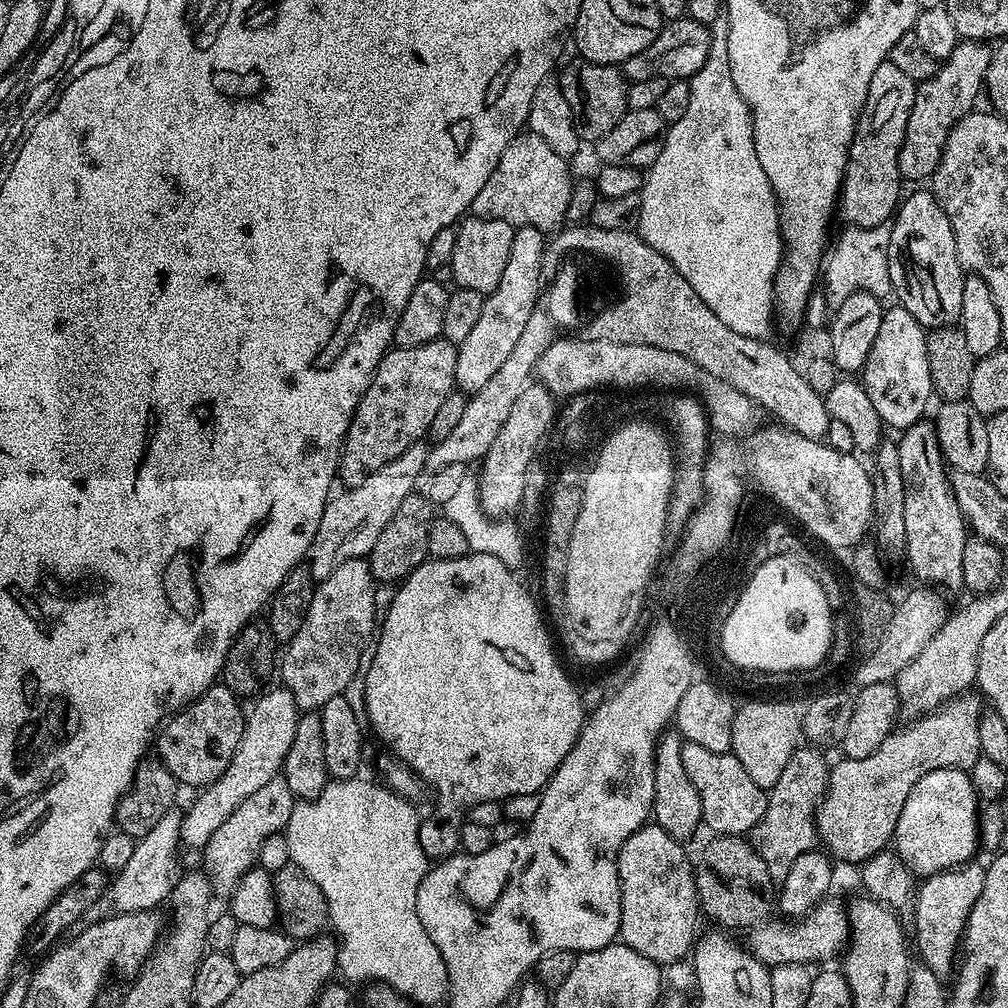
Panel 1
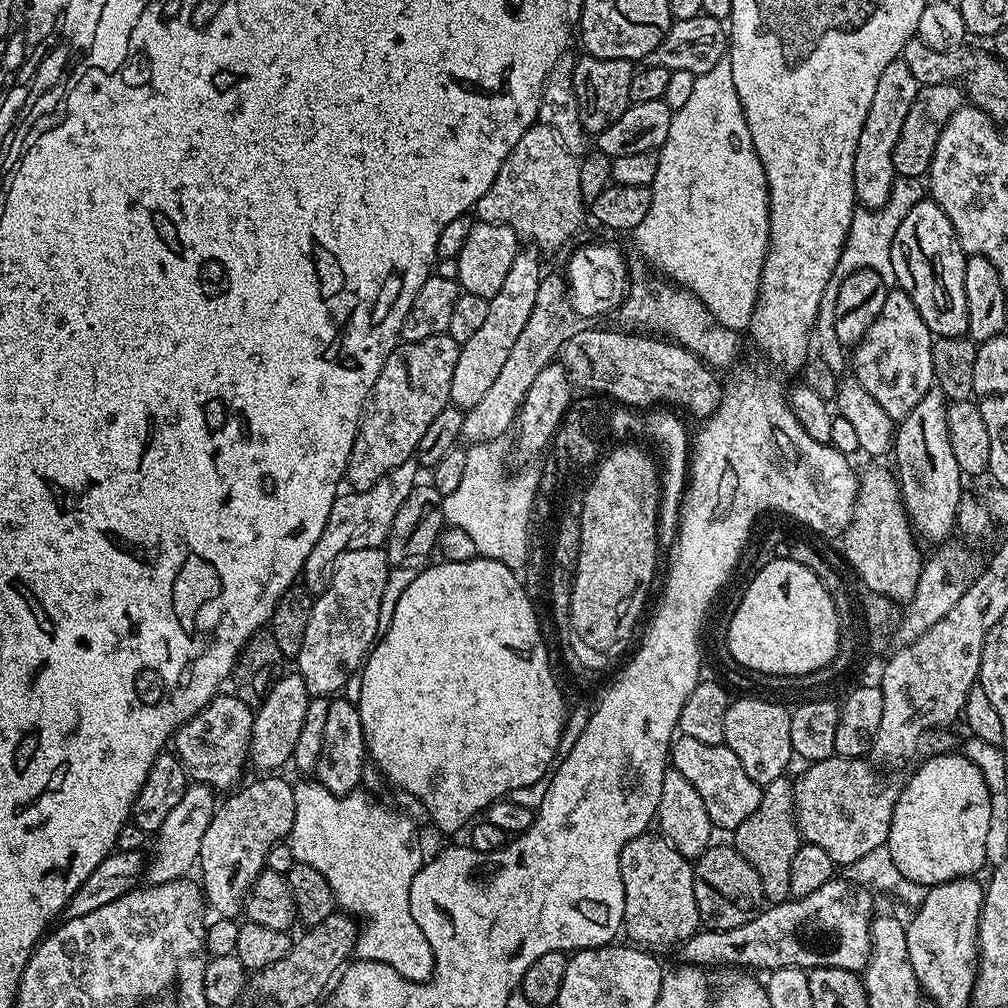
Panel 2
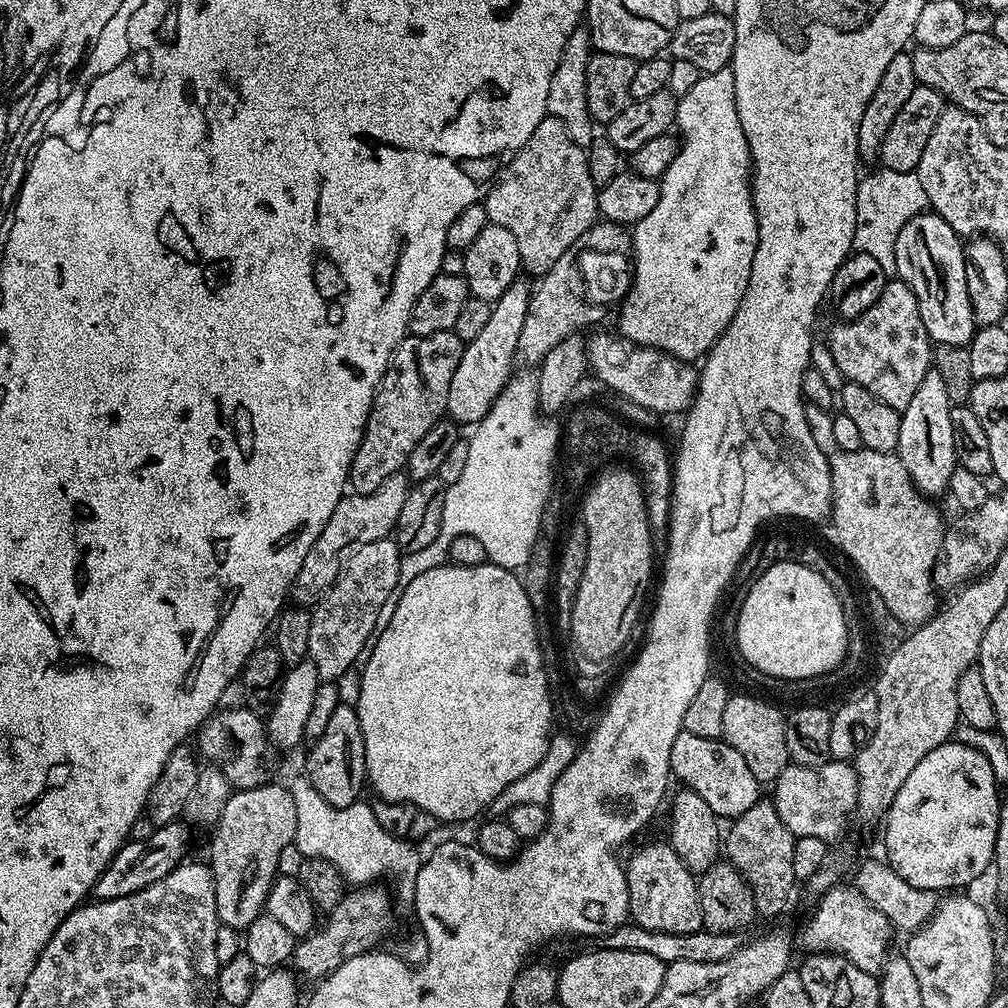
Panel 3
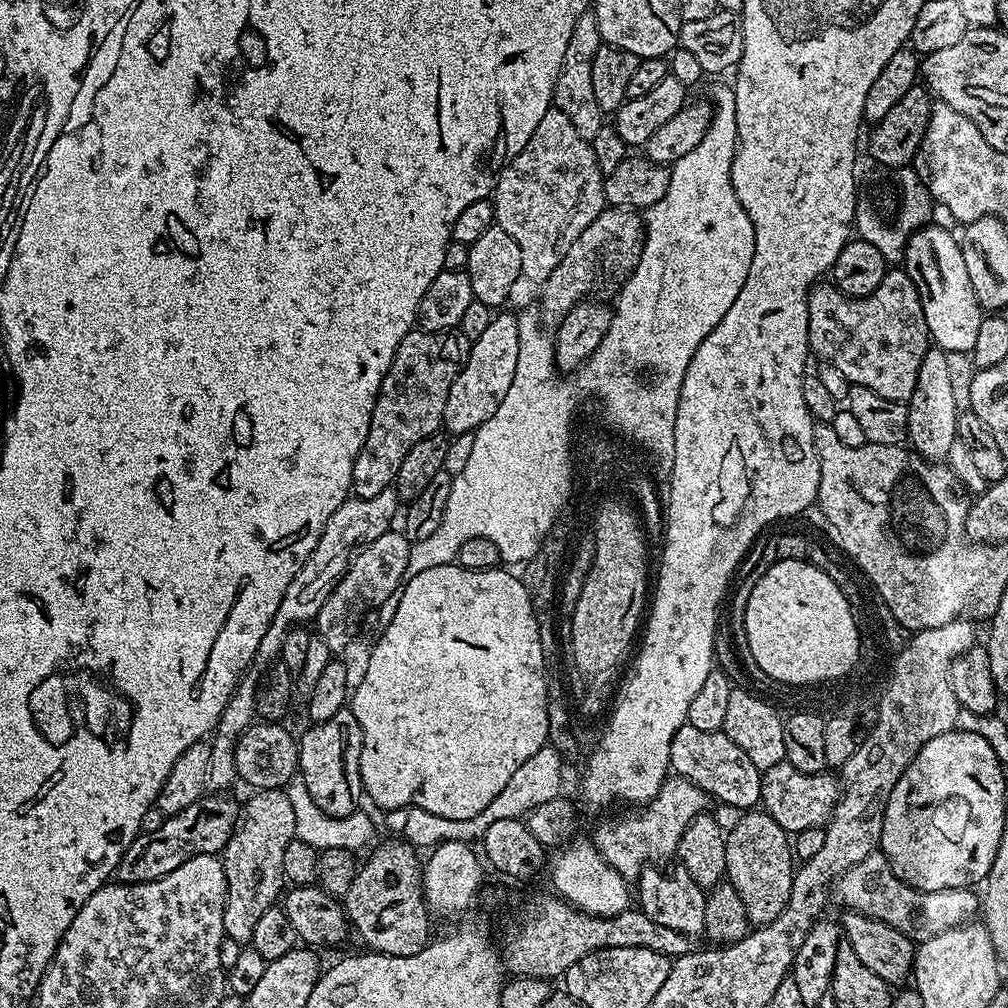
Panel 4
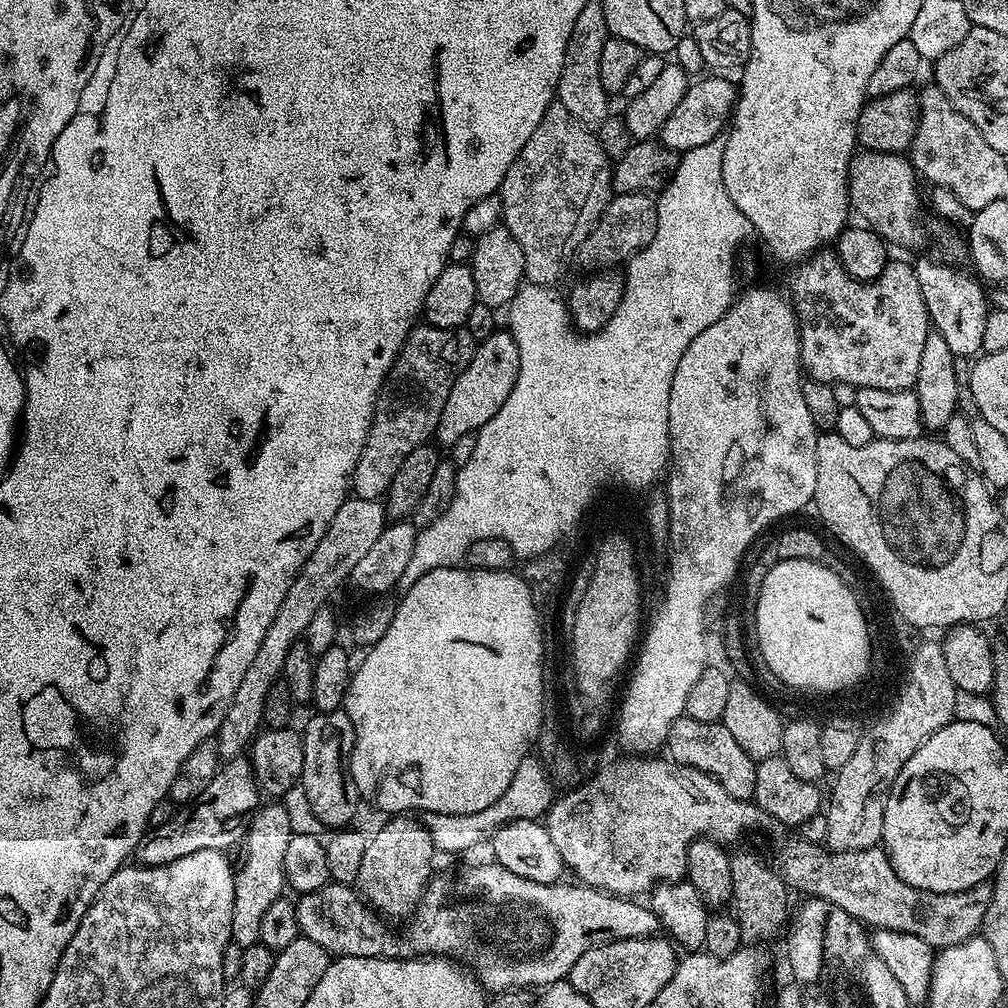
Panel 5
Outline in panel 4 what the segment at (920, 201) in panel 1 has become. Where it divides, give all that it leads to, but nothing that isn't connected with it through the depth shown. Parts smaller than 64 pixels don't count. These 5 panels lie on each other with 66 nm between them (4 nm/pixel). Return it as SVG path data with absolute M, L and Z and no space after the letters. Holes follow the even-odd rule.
M932 222L909 236L902 267L920 295L931 343L943 352L971 353L986 313L974 294L974 286L970 286L959 239L937 224Z

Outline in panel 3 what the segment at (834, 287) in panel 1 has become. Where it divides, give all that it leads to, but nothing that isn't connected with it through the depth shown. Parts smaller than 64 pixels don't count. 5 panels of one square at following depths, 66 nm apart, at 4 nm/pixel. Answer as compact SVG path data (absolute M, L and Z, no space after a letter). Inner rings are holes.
M882 166L866 177L863 175L856 183L853 249L877 259L883 272L890 278L895 277L898 234L910 218L927 211L928 204L929 198L916 172L890 170Z

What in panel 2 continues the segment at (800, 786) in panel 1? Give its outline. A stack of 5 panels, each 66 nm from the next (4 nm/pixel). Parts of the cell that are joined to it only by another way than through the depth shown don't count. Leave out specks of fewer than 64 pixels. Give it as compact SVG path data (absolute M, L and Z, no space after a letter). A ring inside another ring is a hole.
M787 775L780 776L774 782L763 785L758 802L758 810L742 822L731 833L730 840L736 849L758 870L758 878L762 878L764 899L769 905L780 904L792 896L790 890L790 862L794 862L794 854L798 854L802 837L796 827L796 804L792 800L793 781Z

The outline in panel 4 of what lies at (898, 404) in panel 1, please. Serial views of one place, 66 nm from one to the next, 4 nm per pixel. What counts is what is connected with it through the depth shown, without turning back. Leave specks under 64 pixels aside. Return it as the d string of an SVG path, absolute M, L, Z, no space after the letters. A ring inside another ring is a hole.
M896 266L878 282L878 290L865 296L847 296L831 282L817 283L808 294L808 346L817 361L838 366L852 385L861 384L866 390L874 390L874 394L882 394L882 398L907 402L918 382L918 366L922 366L922 358L930 347L926 318L914 282L903 267Z

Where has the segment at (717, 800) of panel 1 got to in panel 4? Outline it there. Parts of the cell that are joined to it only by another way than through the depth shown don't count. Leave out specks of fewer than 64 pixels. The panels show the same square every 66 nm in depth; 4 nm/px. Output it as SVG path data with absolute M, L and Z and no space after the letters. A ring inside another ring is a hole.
M688 723L682 725L674 734L674 742L670 742L670 768L675 775L698 785L713 801L721 800L739 810L752 810L760 804L762 770L735 742L730 742L723 730L697 730Z

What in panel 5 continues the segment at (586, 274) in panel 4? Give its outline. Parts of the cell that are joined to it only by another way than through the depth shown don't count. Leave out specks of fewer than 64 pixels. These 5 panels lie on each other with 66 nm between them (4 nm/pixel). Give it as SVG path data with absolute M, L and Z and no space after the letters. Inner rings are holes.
M622 192L613 195L598 222L576 251L574 260L584 270L612 270L615 264L623 265L641 252L656 233L656 200L646 192Z

